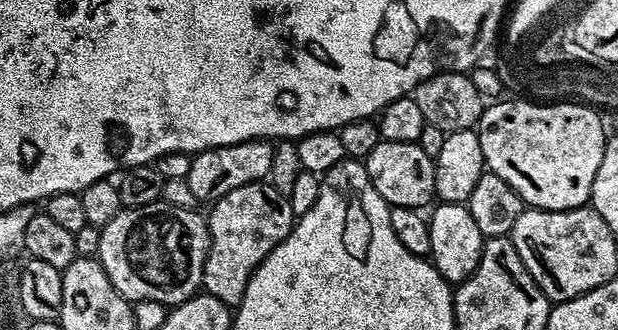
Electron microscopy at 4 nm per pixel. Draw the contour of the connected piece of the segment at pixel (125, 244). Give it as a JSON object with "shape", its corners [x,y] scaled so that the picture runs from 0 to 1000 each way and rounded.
{"shape":[[[252,612],[227,630],[201,630],[163,694],[163,745],[159,794],[170,818],[176,855],[209,915],[246,909],[272,927],[291,921],[324,882],[328,855],[328,809],[341,721],[335,709],[335,673],[327,652],[320,655],[314,627],[280,624]]]}

